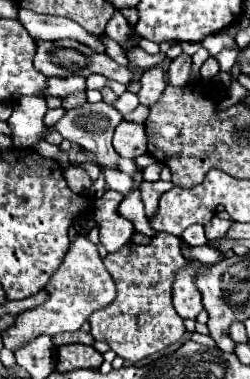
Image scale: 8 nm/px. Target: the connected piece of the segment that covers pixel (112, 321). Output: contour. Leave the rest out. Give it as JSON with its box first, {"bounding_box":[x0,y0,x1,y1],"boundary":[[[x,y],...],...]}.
{"bounding_box":[90,233,186,363],"boundary":[[[156,233],[150,237],[148,245],[126,243],[120,251],[108,253],[104,257],[104,265],[116,283],[116,299],[106,305],[106,309],[90,315],[90,333],[94,339],[106,341],[116,355],[136,363],[176,343],[184,335],[184,321],[174,311],[170,293],[170,285],[174,283],[178,269],[186,265],[178,237]]]}

